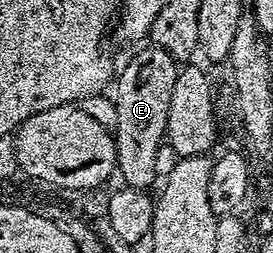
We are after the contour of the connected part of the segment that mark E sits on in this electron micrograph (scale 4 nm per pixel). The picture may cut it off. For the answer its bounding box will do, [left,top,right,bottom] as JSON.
[115,47,179,191]

